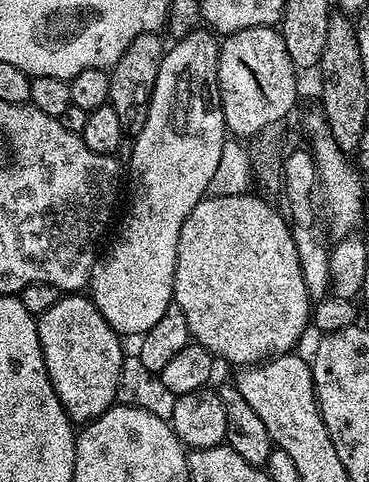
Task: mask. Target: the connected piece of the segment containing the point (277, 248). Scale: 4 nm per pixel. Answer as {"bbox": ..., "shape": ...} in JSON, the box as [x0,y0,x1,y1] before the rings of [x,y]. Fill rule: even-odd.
{"bbox":[173,192,311,367],"shape":[[[252,192],[226,197],[210,197],[204,199],[193,208],[191,215],[183,223],[183,231],[179,231],[179,251],[177,252],[177,266],[173,280],[173,299],[183,311],[183,319],[187,319],[190,338],[196,344],[202,345],[205,350],[213,354],[214,358],[230,361],[236,367],[248,367],[264,363],[271,357],[280,357],[282,353],[294,352],[301,341],[301,336],[311,325],[311,296],[307,284],[304,283],[303,269],[300,267],[299,251],[296,250],[295,239],[290,222],[286,214],[280,209],[272,209],[261,197],[253,197]]]}

